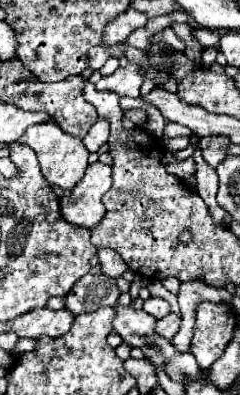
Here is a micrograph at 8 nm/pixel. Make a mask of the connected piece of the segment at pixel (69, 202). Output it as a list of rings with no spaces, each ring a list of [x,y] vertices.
[[[96,162],[90,164],[84,178],[76,188],[72,188],[70,196],[60,198],[60,212],[62,218],[72,226],[94,228],[104,218],[104,204],[102,196],[112,186],[112,172],[110,166]]]

